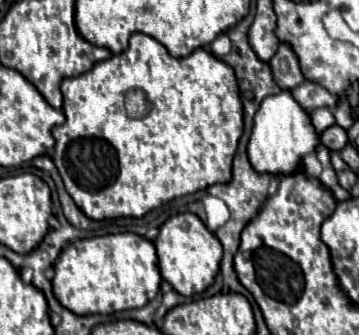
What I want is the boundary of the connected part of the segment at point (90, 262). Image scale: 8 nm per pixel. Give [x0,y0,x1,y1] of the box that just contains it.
[52,232,160,316]

